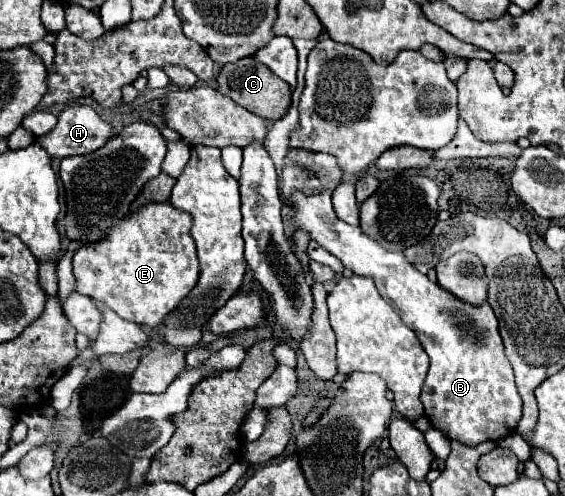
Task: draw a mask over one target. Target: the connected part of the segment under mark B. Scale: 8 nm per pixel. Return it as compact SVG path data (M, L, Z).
M331 192L317 196L293 194L289 214L297 228L307 230L311 238L337 256L345 268L357 276L371 278L381 298L391 302L401 320L417 334L431 360L421 388L421 402L433 428L465 446L501 440L513 432L521 420L523 402L515 388L513 368L503 354L497 318L487 302L481 306L463 302L421 274L407 262L403 252L389 252L363 234L359 226L349 226L339 220L331 206Z

